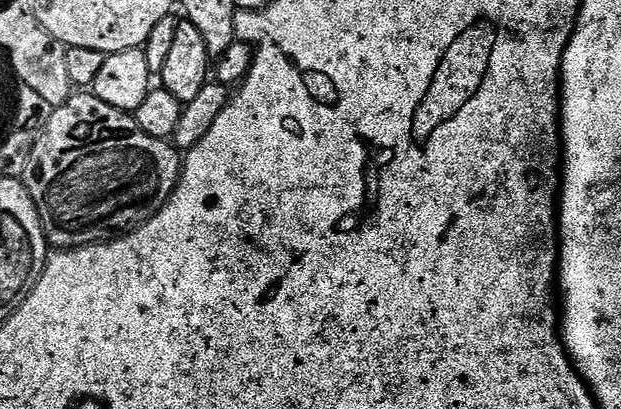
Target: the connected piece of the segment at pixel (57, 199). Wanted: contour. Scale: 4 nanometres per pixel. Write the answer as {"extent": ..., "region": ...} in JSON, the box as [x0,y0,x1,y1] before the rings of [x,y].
{"extent":[21,90,181,250],"region":[[[79,90],[52,111],[43,133],[35,137],[21,171],[23,184],[37,206],[48,245],[55,250],[66,250],[134,232],[159,213],[179,181],[181,156],[174,143],[145,134],[132,113],[101,102],[90,91]]]}

